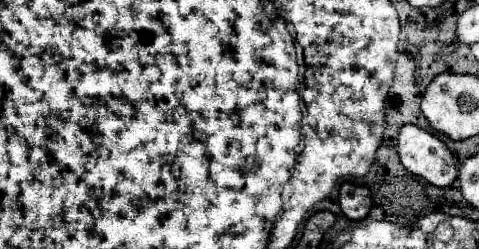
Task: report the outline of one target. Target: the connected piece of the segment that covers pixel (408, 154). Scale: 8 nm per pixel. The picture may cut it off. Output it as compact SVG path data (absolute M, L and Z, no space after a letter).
M414 124L400 128L398 154L406 170L428 180L432 186L446 188L458 176L456 160L450 148L440 138Z

